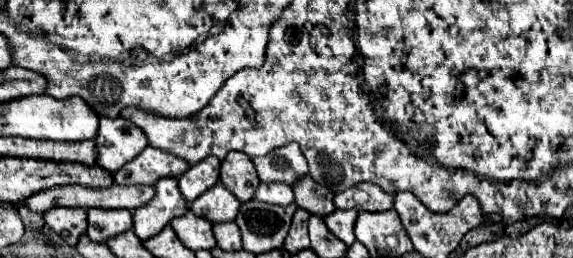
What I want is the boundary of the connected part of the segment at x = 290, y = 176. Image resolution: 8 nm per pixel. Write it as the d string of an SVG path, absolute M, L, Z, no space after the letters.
M288 143L284 147L272 149L272 153L264 157L254 157L252 159L256 173L260 181L282 181L292 185L298 177L308 173L306 157L302 155L300 147L296 143Z

